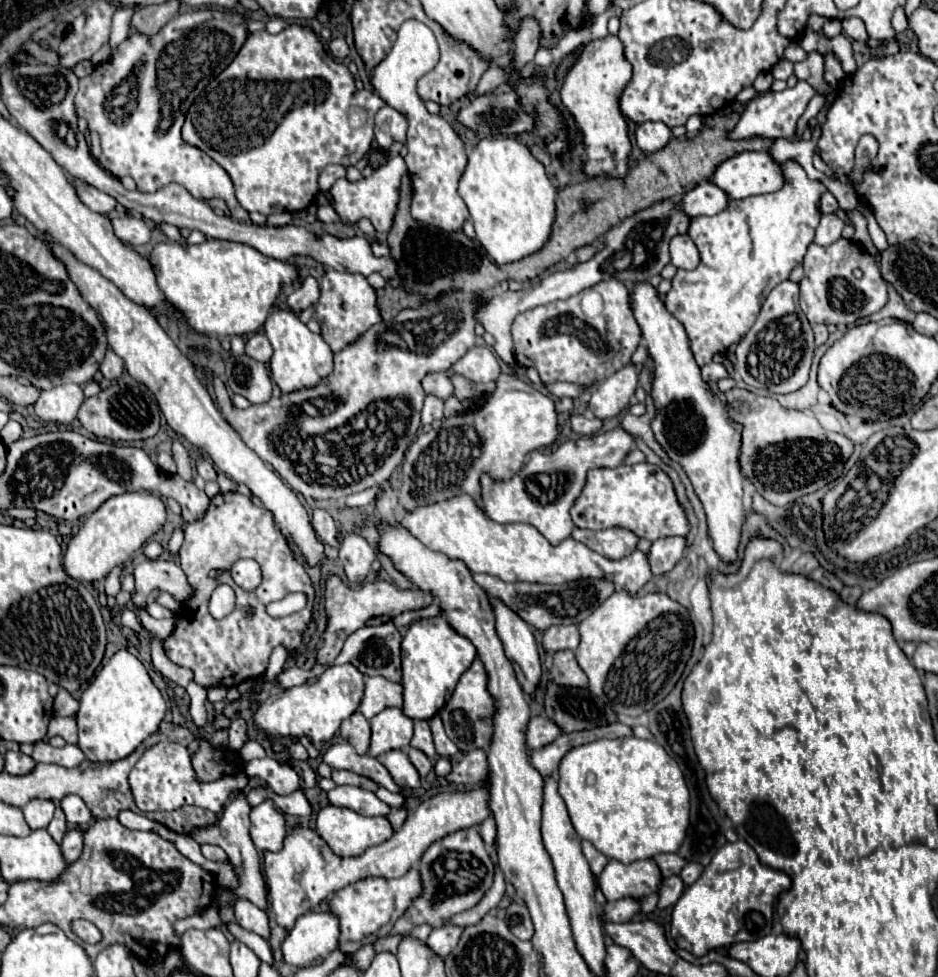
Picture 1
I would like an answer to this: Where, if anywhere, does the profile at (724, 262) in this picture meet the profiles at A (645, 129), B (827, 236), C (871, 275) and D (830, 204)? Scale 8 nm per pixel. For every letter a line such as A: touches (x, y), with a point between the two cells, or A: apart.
A: apart
B: touches (816, 228)
C: touches (805, 253)
D: touches (818, 206)

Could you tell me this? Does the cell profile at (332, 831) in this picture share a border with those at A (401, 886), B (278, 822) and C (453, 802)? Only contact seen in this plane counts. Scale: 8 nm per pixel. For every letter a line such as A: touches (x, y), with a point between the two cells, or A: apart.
A: apart
B: apart
C: touches (348, 856)

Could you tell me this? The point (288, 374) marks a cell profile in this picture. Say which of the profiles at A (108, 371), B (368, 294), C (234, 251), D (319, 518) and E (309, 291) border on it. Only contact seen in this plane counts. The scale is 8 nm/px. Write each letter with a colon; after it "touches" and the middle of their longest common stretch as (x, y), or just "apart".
A: apart
B: touches (327, 343)
C: touches (268, 316)
D: apart
E: touches (290, 309)

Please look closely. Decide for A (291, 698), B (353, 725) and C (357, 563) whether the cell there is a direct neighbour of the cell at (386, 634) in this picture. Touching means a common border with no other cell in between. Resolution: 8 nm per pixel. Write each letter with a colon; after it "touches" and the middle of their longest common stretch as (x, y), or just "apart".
A: touches (352, 665)
B: apart
C: apart

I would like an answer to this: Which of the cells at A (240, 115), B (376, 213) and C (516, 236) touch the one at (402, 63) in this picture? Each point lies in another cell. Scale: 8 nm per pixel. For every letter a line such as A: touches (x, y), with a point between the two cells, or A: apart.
A: touches (378, 95)
B: touches (406, 166)
C: touches (458, 184)

